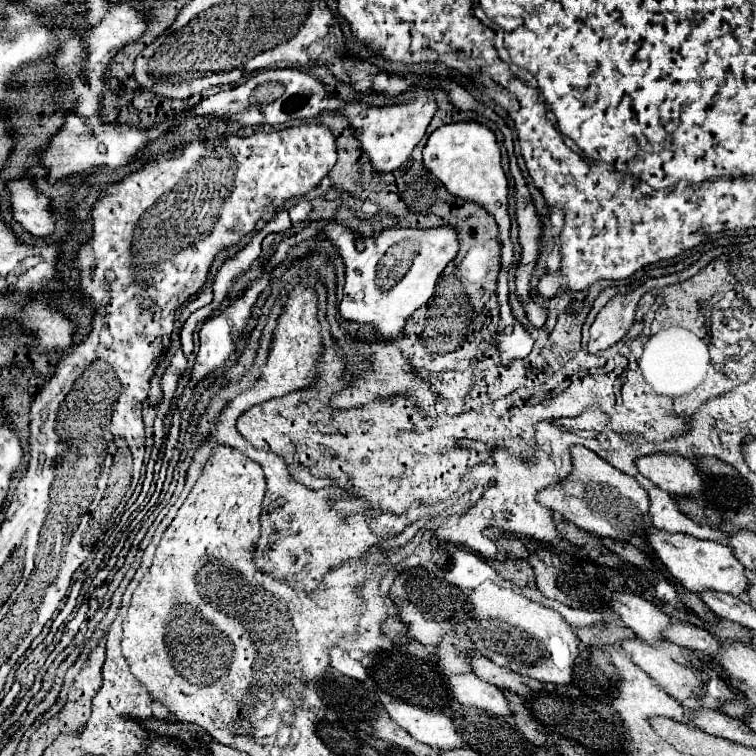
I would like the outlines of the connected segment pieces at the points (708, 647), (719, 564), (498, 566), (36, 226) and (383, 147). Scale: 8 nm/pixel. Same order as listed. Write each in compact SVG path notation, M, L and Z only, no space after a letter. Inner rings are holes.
M672 623L672 627L664 633L664 637L680 647L686 647L692 651L702 651L708 655L720 653L720 649L722 649L720 641L712 633L708 633L700 627L688 625L688 623Z
M652 531L648 535L650 547L656 551L660 561L668 567L668 571L692 593L704 593L704 591L722 591L734 597L744 597L748 593L748 573L746 567L736 559L734 551L728 545L720 545L714 541L698 541L690 535L682 533L662 533Z
M520 559L518 561L508 561L508 563L492 561L492 565L502 579L508 579L518 587L534 587L536 585L534 569L526 561L520 561Z
M12 181L10 191L14 219L34 235L50 235L54 229L54 219L48 211L48 199L38 195L28 181Z
M416 99L410 103L398 103L394 107L368 107L364 117L358 117L354 123L354 137L358 139L362 151L368 155L370 165L376 173L392 173L398 169L412 153L412 149L420 143L426 133L426 127L436 111L436 103L432 99Z

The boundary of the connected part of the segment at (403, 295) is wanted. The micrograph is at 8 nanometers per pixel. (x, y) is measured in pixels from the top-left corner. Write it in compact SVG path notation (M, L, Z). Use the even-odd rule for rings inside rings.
M328 223L322 231L326 231L326 241L336 249L346 269L344 297L340 301L342 319L358 327L372 325L382 341L394 341L402 335L412 313L432 297L436 279L458 253L458 237L450 227L428 231L388 227L382 229L378 239L364 239L362 249L356 247L358 233L338 223Z

